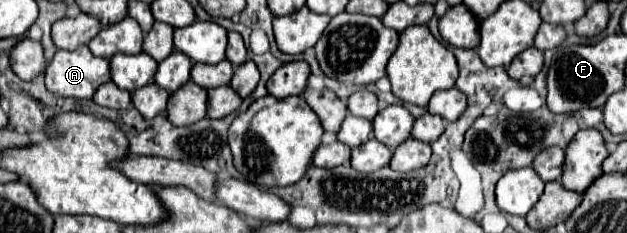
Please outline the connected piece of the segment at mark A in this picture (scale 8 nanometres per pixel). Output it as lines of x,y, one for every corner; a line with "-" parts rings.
82,45
76,51
58,49
46,67
46,87
54,95
92,99
96,89
110,81
110,63

